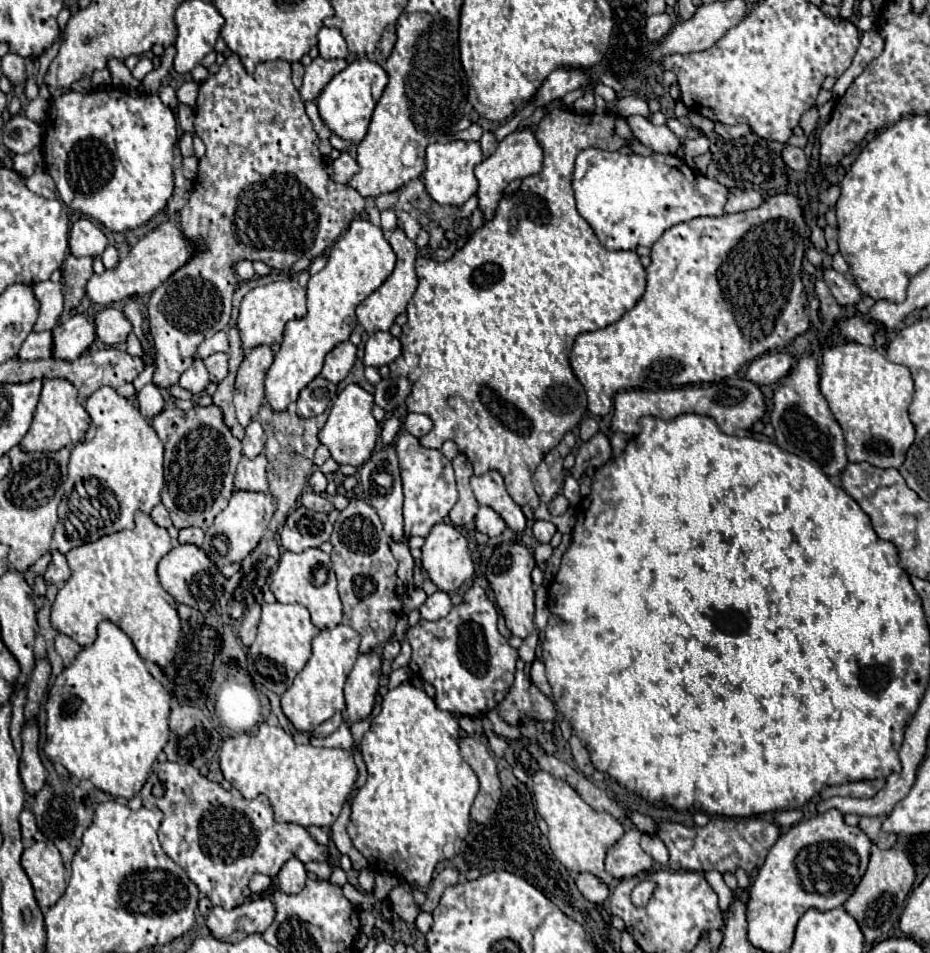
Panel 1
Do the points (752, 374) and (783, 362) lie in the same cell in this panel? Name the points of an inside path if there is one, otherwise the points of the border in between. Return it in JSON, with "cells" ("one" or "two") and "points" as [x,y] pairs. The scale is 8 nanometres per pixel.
{"cells":"one","points":[[768,374]]}

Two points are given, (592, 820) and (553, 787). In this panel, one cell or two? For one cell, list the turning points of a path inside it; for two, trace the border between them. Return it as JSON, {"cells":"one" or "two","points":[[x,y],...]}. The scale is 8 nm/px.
{"cells":"one","points":[[581,814]]}

